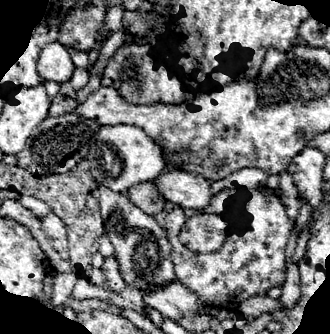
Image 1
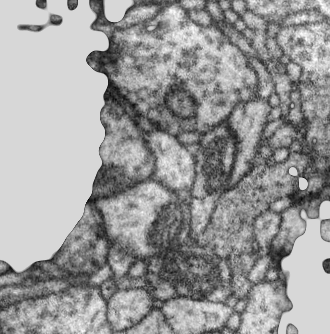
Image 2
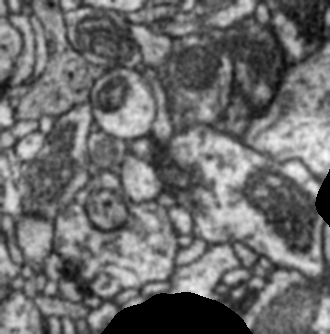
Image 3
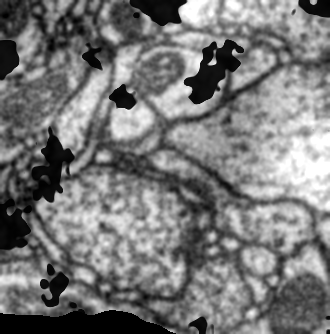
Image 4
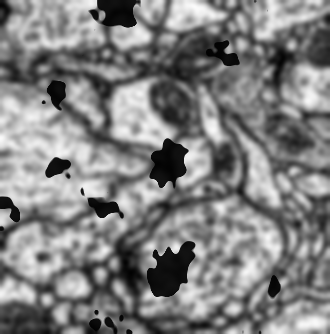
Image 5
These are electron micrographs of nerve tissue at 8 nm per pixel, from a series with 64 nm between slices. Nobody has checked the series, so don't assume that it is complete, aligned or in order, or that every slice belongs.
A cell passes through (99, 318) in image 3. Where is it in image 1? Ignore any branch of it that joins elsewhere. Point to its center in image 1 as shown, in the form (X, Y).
(291, 294)

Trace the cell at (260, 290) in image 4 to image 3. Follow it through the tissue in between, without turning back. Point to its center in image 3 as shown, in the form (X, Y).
(246, 256)

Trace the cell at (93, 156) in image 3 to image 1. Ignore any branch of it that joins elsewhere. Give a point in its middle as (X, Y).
(146, 197)

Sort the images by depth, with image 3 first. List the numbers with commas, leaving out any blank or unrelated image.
3, 1, 2, 5, 4

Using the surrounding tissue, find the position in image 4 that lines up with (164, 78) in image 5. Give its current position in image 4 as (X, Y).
(166, 48)

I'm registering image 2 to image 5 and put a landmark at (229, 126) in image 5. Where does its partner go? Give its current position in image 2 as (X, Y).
(218, 199)

